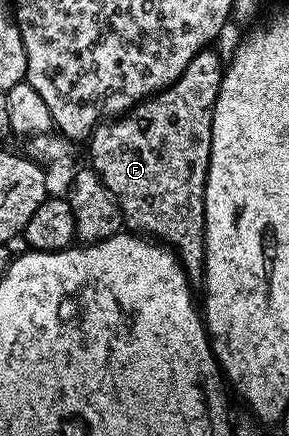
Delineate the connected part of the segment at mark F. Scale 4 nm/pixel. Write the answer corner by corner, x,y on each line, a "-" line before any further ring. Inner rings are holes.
209,47
194,55
180,78
173,85
167,85
161,93
146,98
115,119
97,124
90,138
92,146
88,149
92,156
90,168
102,179
102,183
106,183
110,195
114,195
124,216
124,225
133,234
167,245
180,258
184,274
192,283
200,283
204,279
204,184
208,178
212,146
214,103
218,99
226,68
225,62
220,62
214,50

